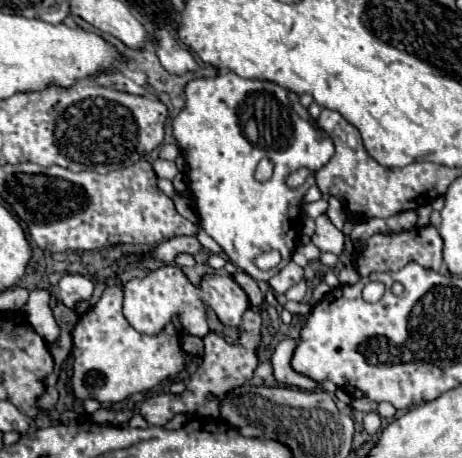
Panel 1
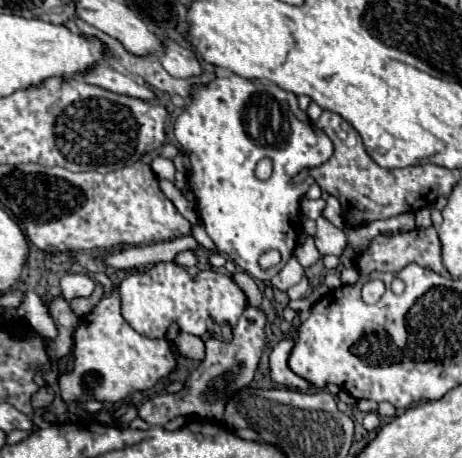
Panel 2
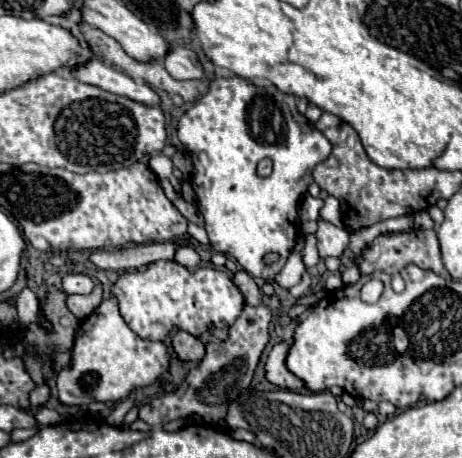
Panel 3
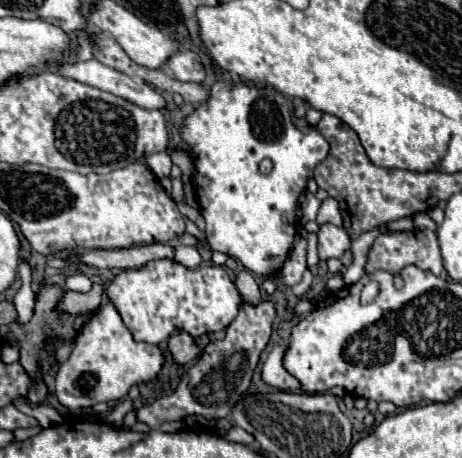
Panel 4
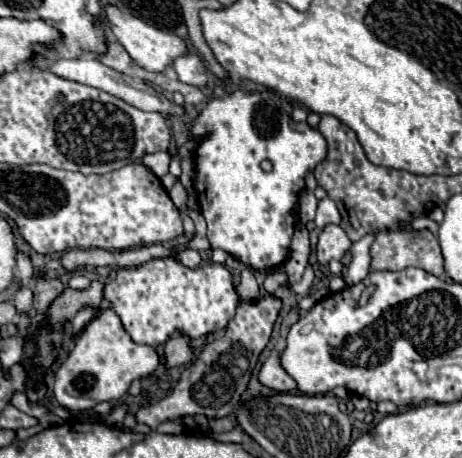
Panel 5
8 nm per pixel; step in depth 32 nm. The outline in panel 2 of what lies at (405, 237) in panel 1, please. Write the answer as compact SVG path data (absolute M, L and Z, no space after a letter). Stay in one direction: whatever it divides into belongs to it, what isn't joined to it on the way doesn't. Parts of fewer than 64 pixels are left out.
M414 228L410 232L398 232L398 234L380 234L376 236L370 246L362 252L358 258L358 270L362 276L368 276L370 272L390 272L396 274L408 264L418 264L422 268L430 268L438 274L444 274L444 264L440 256L440 240L434 228Z

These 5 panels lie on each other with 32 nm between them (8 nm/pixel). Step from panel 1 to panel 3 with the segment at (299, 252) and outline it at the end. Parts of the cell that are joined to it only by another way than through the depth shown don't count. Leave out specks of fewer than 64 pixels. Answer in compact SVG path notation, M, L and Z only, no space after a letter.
M314 234L307 235L304 246L304 264L306 268L316 266L320 261L318 250L316 250L316 236Z

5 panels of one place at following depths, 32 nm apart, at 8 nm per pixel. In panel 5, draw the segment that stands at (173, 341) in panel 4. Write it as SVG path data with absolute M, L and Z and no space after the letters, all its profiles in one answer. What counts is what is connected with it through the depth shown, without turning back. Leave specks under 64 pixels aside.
M176 336L166 342L166 354L164 354L164 366L174 368L178 364L186 364L192 360L192 350L188 346L186 336Z

